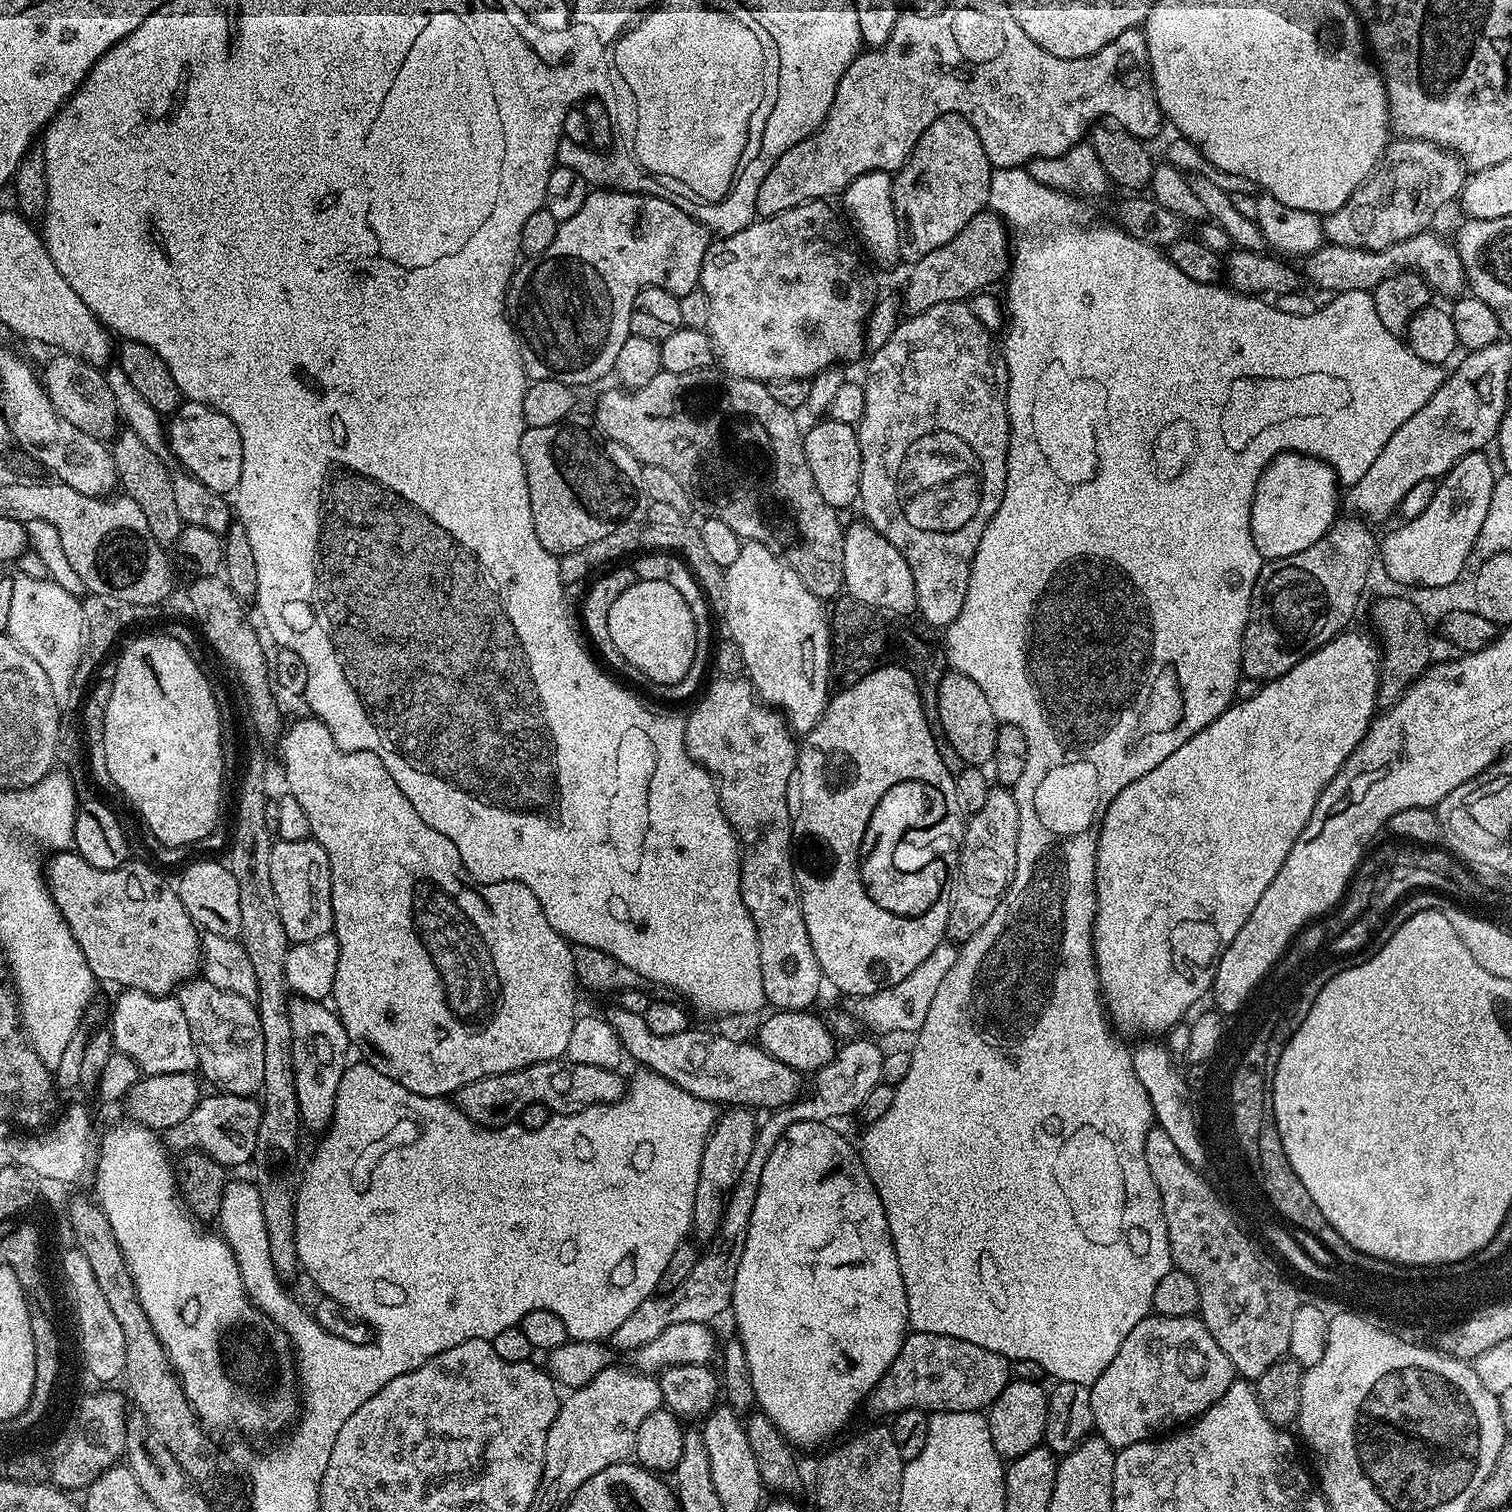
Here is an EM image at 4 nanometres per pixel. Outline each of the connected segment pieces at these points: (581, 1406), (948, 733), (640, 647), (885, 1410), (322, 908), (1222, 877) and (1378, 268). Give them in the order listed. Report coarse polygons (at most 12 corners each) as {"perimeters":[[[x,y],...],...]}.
{"perimeters":[[[607,1366],[546,1434],[538,1504],[568,1503],[635,1453],[660,1381]],[[948,670],[939,731],[968,766],[996,750],[998,721],[982,686]],[[668,580],[610,606],[617,657],[656,684],[698,658],[696,616]],[[909,1331],[868,1395],[872,1416],[980,1412],[1010,1362],[962,1338]],[[311,838],[277,839],[270,882],[292,944],[333,931],[332,871]],[[1345,630],[1110,802],[1102,999],[1216,978],[1378,712]],[[1432,230],[1381,252],[1328,242],[1303,261],[1327,294],[1411,270],[1459,297],[1460,253]]]}

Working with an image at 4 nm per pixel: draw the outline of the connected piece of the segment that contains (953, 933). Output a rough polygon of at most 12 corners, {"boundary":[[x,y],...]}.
{"boundary":[[991,789],[950,878],[947,937],[977,933],[1017,862],[1020,805]]}

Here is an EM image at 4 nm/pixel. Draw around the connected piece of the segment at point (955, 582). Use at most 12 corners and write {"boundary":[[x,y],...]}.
{"boundary":[[971,303],[862,380],[863,519],[916,528],[918,616],[966,602],[1008,477],[1008,368]]}

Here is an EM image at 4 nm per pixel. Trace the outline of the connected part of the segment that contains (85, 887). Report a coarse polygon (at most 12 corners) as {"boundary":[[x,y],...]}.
{"boundary":[[46,864],[93,977],[166,996],[202,944],[148,864]]}

